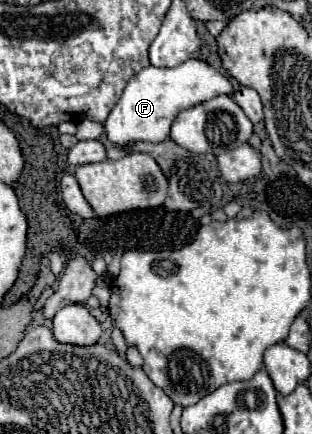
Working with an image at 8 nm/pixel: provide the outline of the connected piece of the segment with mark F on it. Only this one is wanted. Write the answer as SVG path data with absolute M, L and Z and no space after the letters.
M186 60L176 68L154 68L148 66L134 74L124 88L118 104L112 108L104 122L104 132L110 142L122 146L128 142L162 142L170 134L172 120L184 108L192 108L218 94L232 94L232 84L226 76L214 70L204 60Z

